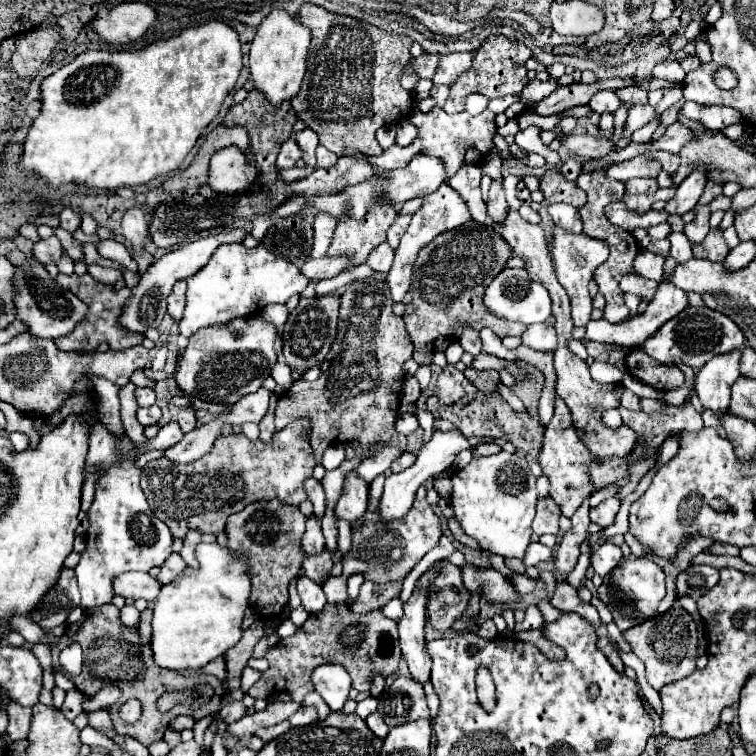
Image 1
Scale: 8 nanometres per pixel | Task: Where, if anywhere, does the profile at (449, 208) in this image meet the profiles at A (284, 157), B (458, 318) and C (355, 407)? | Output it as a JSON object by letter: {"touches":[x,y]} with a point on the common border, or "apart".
{"A":"apart","B":{"touches":[429,243]},"C":{"touches":[390,290]}}

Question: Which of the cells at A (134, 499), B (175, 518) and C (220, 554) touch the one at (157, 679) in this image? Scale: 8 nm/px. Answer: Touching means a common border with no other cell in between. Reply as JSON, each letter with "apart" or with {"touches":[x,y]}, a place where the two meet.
{"A":{"touches":[97,606]},"B":"apart","C":{"touches":[157,663]}}

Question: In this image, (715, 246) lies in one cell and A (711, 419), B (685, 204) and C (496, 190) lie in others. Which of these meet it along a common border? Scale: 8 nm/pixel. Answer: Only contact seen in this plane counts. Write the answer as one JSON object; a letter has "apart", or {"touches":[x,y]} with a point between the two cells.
{"A":"apart","B":"apart","C":"apart"}

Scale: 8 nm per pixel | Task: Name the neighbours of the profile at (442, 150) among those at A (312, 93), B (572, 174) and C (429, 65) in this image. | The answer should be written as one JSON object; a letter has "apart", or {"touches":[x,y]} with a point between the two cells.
{"A":{"touches":[375,155]},"B":"apart","C":"apart"}

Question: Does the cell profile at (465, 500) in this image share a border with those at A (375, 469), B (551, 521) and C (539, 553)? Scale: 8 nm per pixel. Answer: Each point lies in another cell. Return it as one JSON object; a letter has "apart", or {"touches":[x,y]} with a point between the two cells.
{"A":"apart","B":{"touches":[534,516]},"C":{"touches":[526,550]}}

